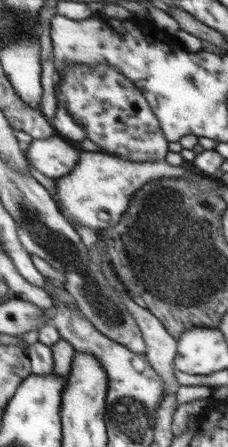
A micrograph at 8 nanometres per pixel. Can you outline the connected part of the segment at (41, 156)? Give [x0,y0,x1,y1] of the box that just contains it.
[25,134,82,180]

